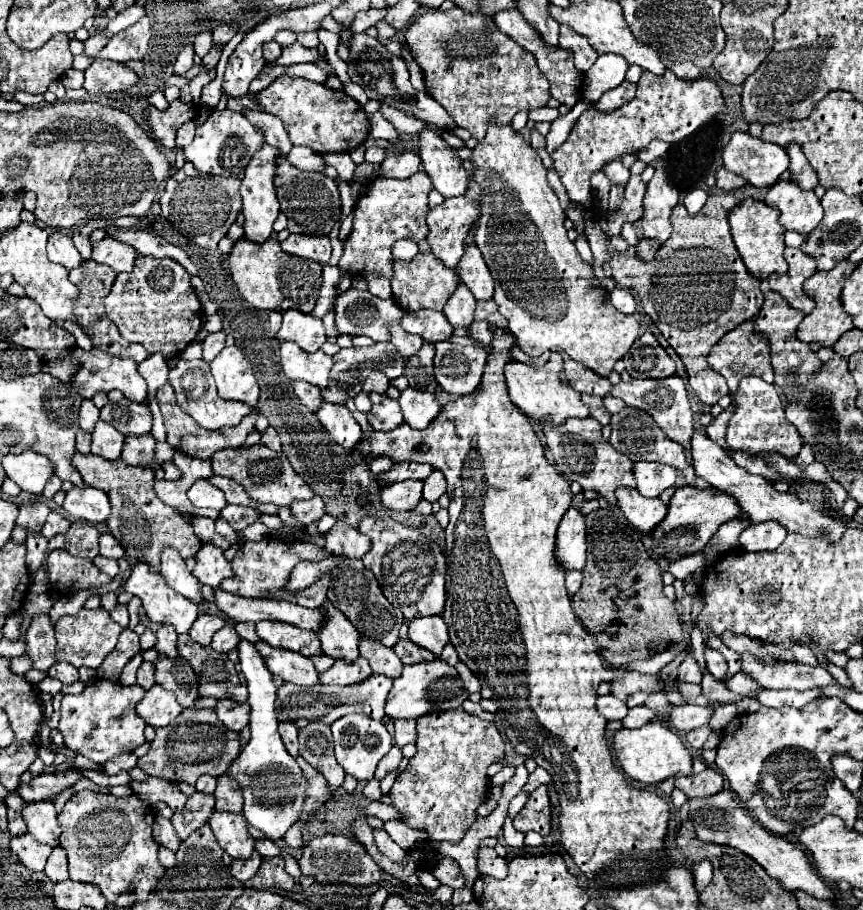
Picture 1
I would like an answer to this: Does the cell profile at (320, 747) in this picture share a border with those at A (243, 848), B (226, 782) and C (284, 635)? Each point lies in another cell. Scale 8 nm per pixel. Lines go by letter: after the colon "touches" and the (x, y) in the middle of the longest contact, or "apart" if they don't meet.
A: apart
B: apart
C: apart

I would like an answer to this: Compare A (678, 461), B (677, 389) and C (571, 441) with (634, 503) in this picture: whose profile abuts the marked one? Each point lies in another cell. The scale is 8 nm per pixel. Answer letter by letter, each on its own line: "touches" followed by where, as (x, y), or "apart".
A: apart
B: apart
C: touches (619, 488)

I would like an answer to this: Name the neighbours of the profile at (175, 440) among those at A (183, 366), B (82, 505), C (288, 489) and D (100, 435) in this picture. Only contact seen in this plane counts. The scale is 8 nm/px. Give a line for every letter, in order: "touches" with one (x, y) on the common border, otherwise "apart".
A: touches (196, 420)
B: apart
C: touches (225, 448)
D: apart

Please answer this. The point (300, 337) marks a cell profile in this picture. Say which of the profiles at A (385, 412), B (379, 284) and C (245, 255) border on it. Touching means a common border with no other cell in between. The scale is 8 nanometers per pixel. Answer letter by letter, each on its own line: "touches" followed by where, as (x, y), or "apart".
A: apart
B: apart
C: touches (297, 310)

